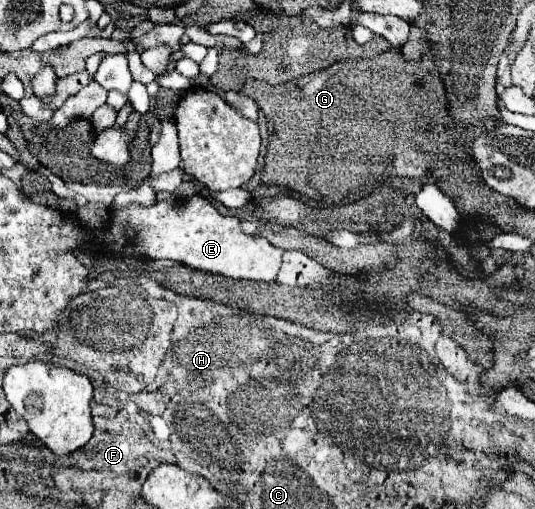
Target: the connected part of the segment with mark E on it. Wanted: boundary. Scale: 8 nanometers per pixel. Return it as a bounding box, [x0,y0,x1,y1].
[99,195,283,283]

